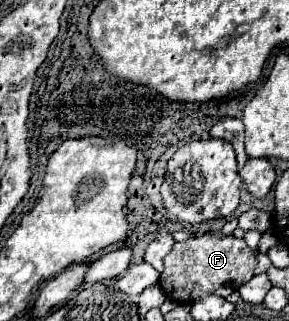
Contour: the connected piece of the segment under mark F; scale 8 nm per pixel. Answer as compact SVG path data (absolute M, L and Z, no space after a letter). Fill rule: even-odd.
M206 232L172 246L164 258L164 274L160 276L160 286L170 300L186 304L194 298L200 298L202 294L218 294L226 298L254 276L254 268L256 254L242 238Z

